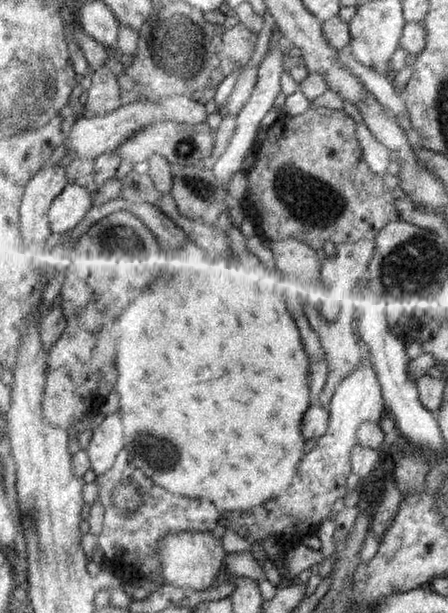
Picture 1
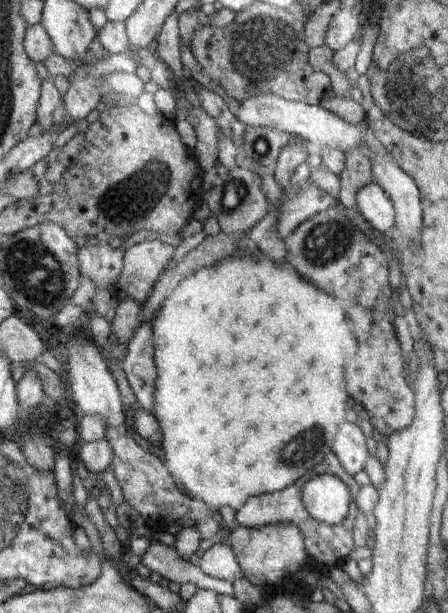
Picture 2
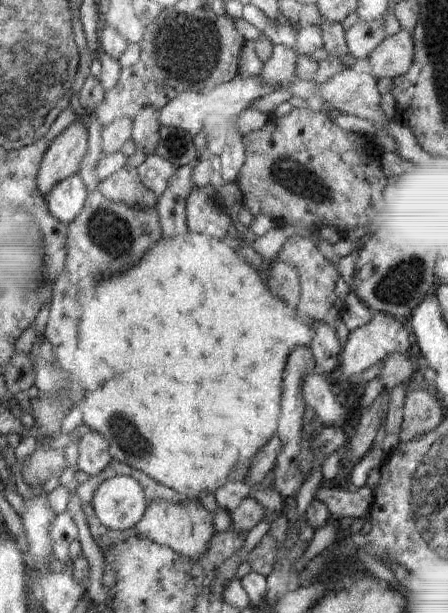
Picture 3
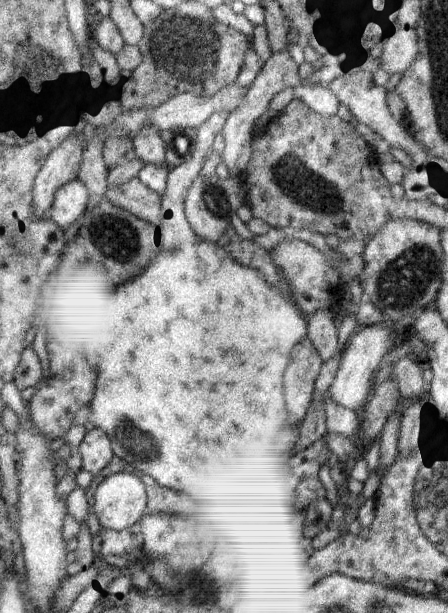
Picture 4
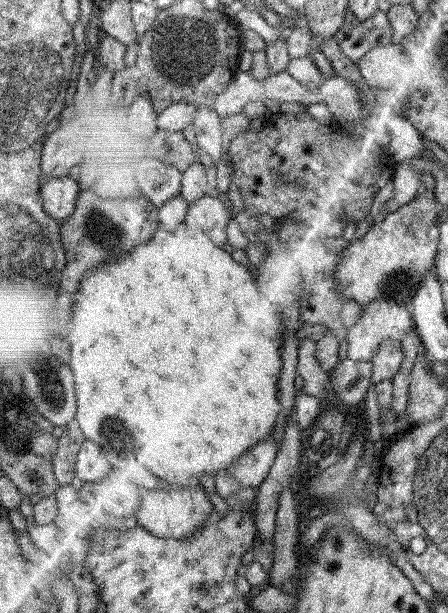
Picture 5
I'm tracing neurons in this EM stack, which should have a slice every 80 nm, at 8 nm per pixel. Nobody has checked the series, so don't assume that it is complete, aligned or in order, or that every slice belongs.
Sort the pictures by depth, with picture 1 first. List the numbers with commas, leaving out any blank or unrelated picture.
1, 2, 4, 3, 5

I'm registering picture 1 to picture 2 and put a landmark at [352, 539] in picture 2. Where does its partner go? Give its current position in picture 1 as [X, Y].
[100, 539]

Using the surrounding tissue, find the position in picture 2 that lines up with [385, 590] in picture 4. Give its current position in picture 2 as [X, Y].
[62, 590]

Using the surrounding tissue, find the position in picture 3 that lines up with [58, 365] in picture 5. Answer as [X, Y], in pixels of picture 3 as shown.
[61, 361]

